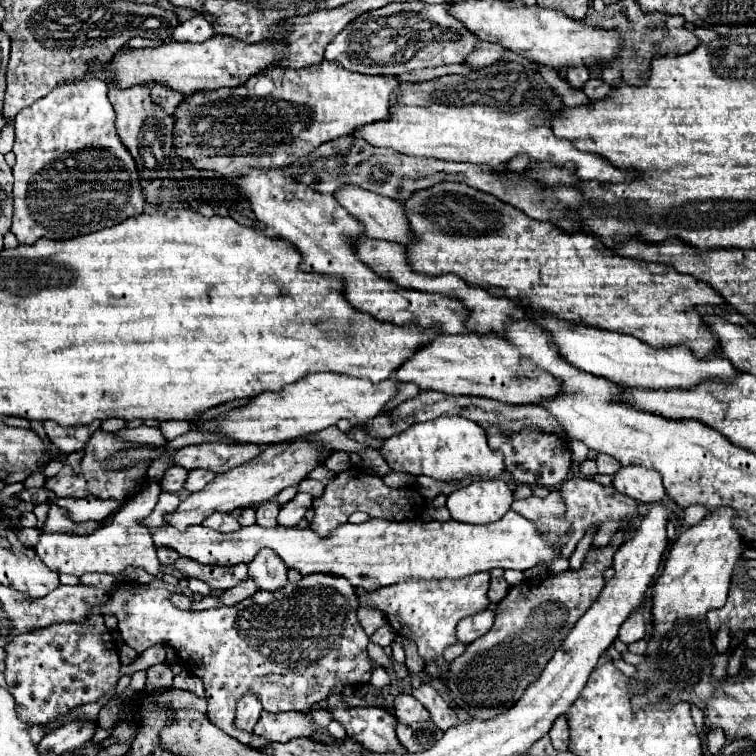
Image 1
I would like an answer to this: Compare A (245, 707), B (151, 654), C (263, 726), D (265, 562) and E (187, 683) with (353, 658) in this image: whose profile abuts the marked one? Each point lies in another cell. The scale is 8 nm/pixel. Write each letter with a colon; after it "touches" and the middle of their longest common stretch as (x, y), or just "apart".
A: touches (236, 708)
B: touches (153, 645)
C: touches (283, 711)
D: touches (274, 591)
E: touches (198, 679)

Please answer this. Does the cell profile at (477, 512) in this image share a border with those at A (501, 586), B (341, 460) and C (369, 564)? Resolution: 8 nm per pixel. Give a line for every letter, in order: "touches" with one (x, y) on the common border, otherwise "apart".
A: apart
B: apart
C: touches (480, 523)

